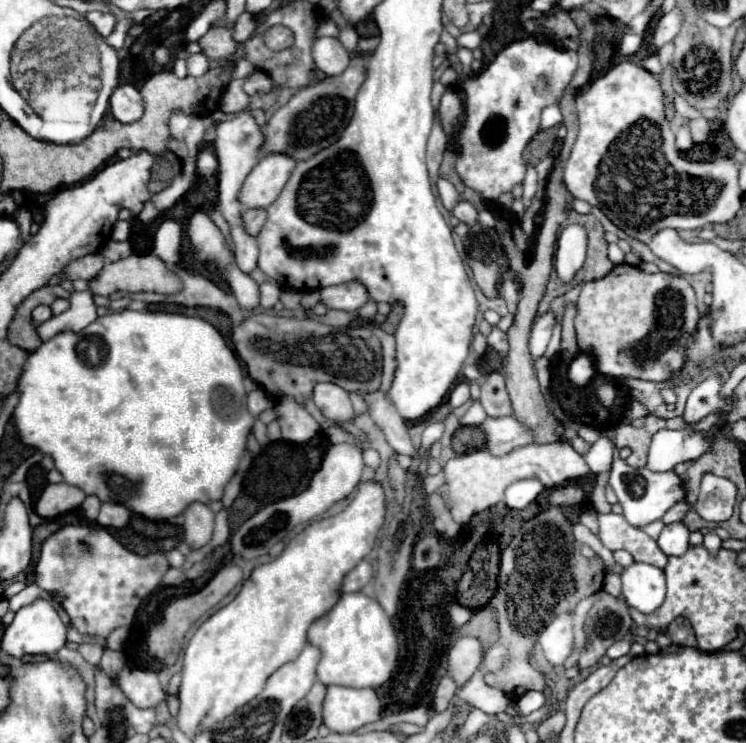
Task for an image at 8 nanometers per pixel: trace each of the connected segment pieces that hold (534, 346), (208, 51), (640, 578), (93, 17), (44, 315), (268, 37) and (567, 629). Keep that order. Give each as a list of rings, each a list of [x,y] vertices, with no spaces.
[[[547,312],[543,316],[537,316],[533,330],[531,330],[531,340],[529,340],[533,358],[541,358],[545,354],[545,348],[549,344],[555,322],[557,322],[557,312]]]
[[[211,28],[201,40],[201,48],[207,58],[223,60],[235,52],[235,40],[231,38],[231,28]]]
[[[635,562],[621,572],[623,596],[641,614],[655,612],[665,600],[665,576],[661,568]]]
[[[87,12],[87,20],[97,28],[97,32],[103,38],[107,38],[113,32],[115,22],[117,22],[117,18],[113,14],[109,14],[109,12]]]
[[[37,306],[33,312],[31,312],[31,322],[33,322],[33,328],[41,326],[45,320],[51,318],[51,310],[49,306]]]
[[[273,26],[267,30],[265,34],[265,44],[271,48],[271,50],[283,50],[283,48],[289,48],[293,44],[293,32],[285,26]]]
[[[563,612],[541,632],[539,644],[551,664],[563,664],[573,650],[573,612]]]

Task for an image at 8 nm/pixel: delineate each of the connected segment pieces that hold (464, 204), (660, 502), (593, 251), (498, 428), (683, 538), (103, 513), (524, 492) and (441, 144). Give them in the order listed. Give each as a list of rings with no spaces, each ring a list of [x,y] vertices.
[[[461,200],[455,208],[453,208],[453,212],[451,212],[453,216],[457,216],[461,222],[465,222],[465,224],[475,224],[477,222],[477,216],[479,216],[479,210],[473,206],[473,204],[469,204],[467,200]]]
[[[615,454],[615,460],[613,460],[609,486],[615,492],[627,522],[637,526],[637,528],[645,526],[645,524],[651,524],[655,520],[661,520],[663,514],[671,506],[675,506],[679,500],[685,498],[683,482],[679,480],[679,476],[673,470],[669,470],[669,472],[651,472],[649,468],[633,468],[633,466],[625,464],[617,454]]]
[[[575,210],[569,212],[567,224],[583,224],[587,228],[589,234],[589,250],[587,250],[587,260],[585,266],[581,270],[587,270],[587,282],[589,280],[599,280],[603,276],[607,276],[607,272],[611,272],[611,268],[615,266],[609,258],[607,258],[607,242],[603,238],[605,230],[599,224],[599,220],[593,214],[577,214]]]
[[[513,416],[507,418],[487,418],[481,424],[487,436],[487,450],[495,456],[503,456],[513,448],[527,446],[535,442],[535,434],[525,424],[519,424]]]
[[[683,522],[667,524],[657,544],[667,556],[681,556],[689,548],[689,528]]]
[[[103,502],[99,516],[97,516],[97,524],[109,526],[109,528],[123,528],[129,522],[129,516],[131,516],[131,512],[127,508],[123,508],[123,504]]]
[[[539,480],[515,482],[515,484],[507,486],[507,490],[503,494],[503,502],[513,510],[521,510],[521,508],[529,506],[541,492],[543,492],[543,484]]]
[[[435,120],[433,132],[431,132],[429,144],[427,144],[427,168],[429,168],[429,178],[433,184],[439,180],[439,166],[441,166],[445,150],[447,150],[447,138],[441,130],[441,124]]]

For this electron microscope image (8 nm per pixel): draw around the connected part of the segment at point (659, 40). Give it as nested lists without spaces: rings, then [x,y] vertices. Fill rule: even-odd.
[[[675,8],[675,10],[671,10],[669,14],[665,14],[657,22],[657,26],[653,30],[653,46],[661,48],[667,42],[671,42],[679,34],[679,28],[681,28],[681,12]]]

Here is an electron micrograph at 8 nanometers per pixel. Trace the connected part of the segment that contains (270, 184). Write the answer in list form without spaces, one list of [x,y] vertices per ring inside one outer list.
[[[265,154],[245,178],[239,202],[245,208],[269,208],[289,180],[295,164],[287,154]]]

